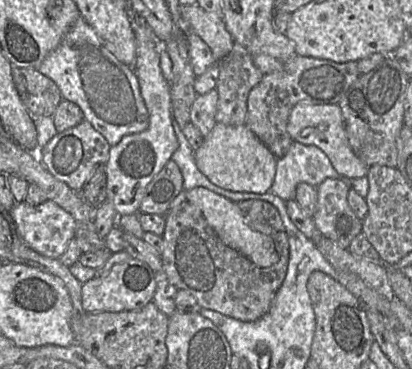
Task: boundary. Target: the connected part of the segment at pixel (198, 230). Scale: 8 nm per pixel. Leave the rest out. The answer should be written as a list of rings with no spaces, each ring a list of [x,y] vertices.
[[[259,199],[236,204],[251,229],[272,238],[278,254],[278,261],[272,266],[258,267],[246,256],[225,245],[207,223],[201,209],[186,200],[165,215],[163,246],[159,254],[163,276],[178,290],[183,289],[193,295],[200,307],[240,321],[252,322],[268,313],[285,279],[289,242],[280,213],[274,205]]]

